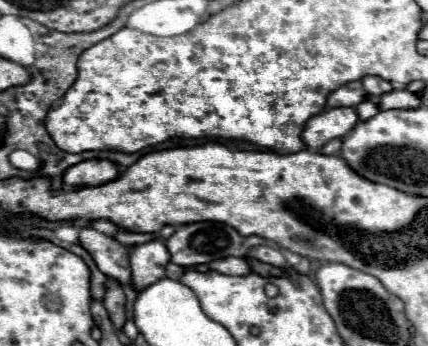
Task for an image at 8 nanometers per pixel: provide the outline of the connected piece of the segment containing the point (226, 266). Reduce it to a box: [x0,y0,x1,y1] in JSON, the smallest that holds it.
[209,256,251,276]

